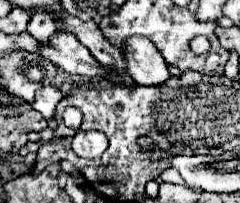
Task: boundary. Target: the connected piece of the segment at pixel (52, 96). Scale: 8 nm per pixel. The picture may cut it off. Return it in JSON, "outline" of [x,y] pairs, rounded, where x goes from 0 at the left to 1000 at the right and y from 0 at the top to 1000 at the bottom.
{"outline":[[[179,429],[179,438],[163,438],[154,448],[154,468],[146,468],[146,498],[138,498],[138,537],[146,547],[163,547],[179,576],[188,576],[188,596],[213,596],[221,576],[229,576],[229,527],[238,527],[238,507],[263,488],[263,458],[246,448],[246,438],[229,438],[229,429]]]}

